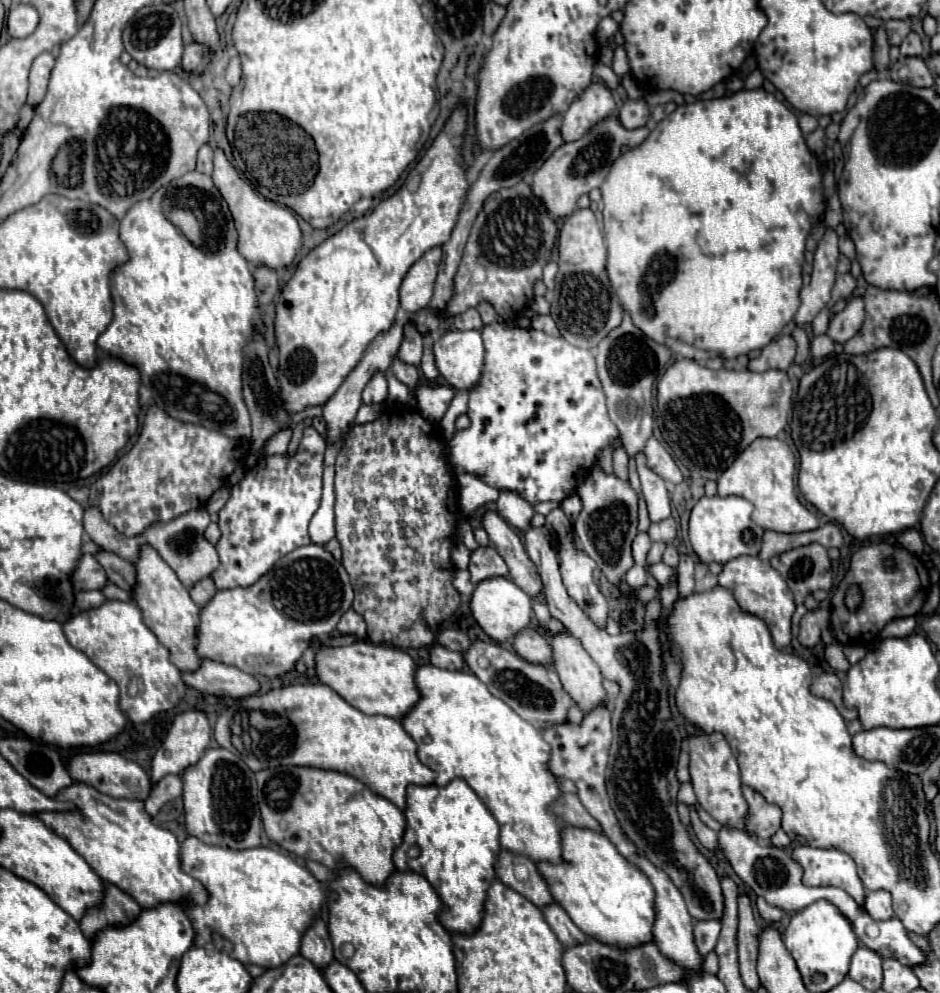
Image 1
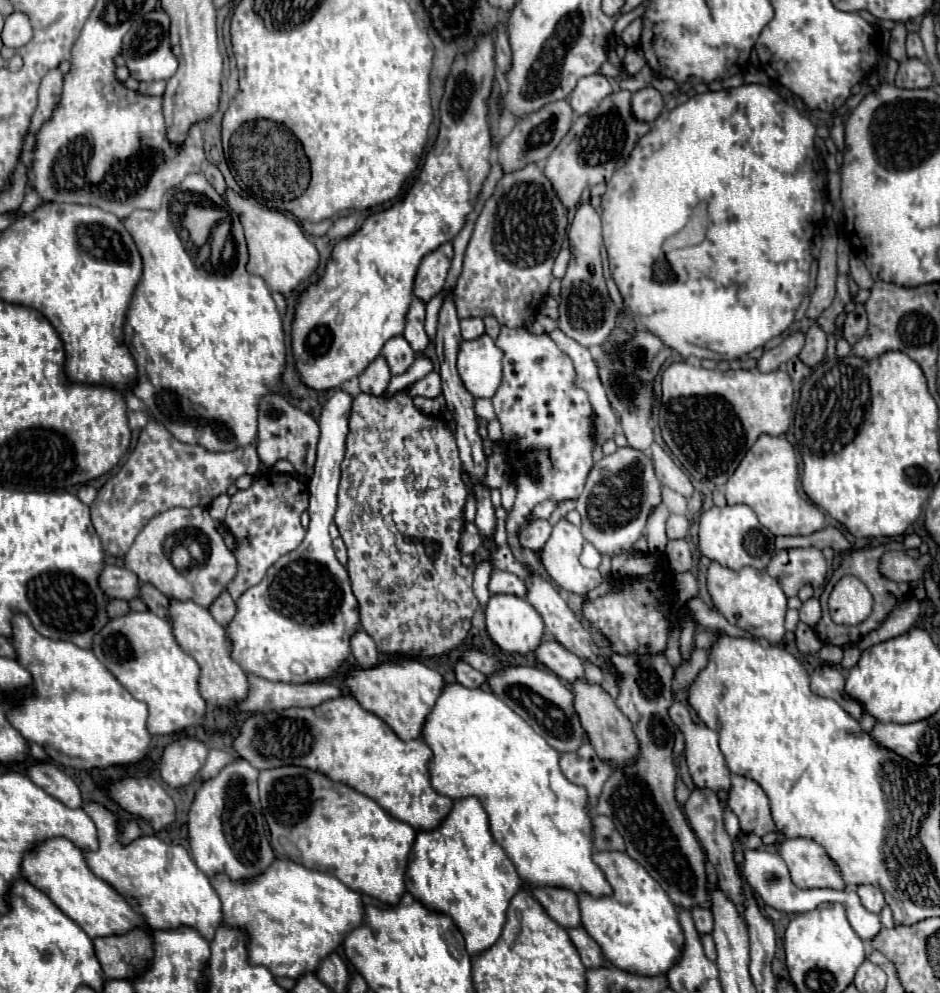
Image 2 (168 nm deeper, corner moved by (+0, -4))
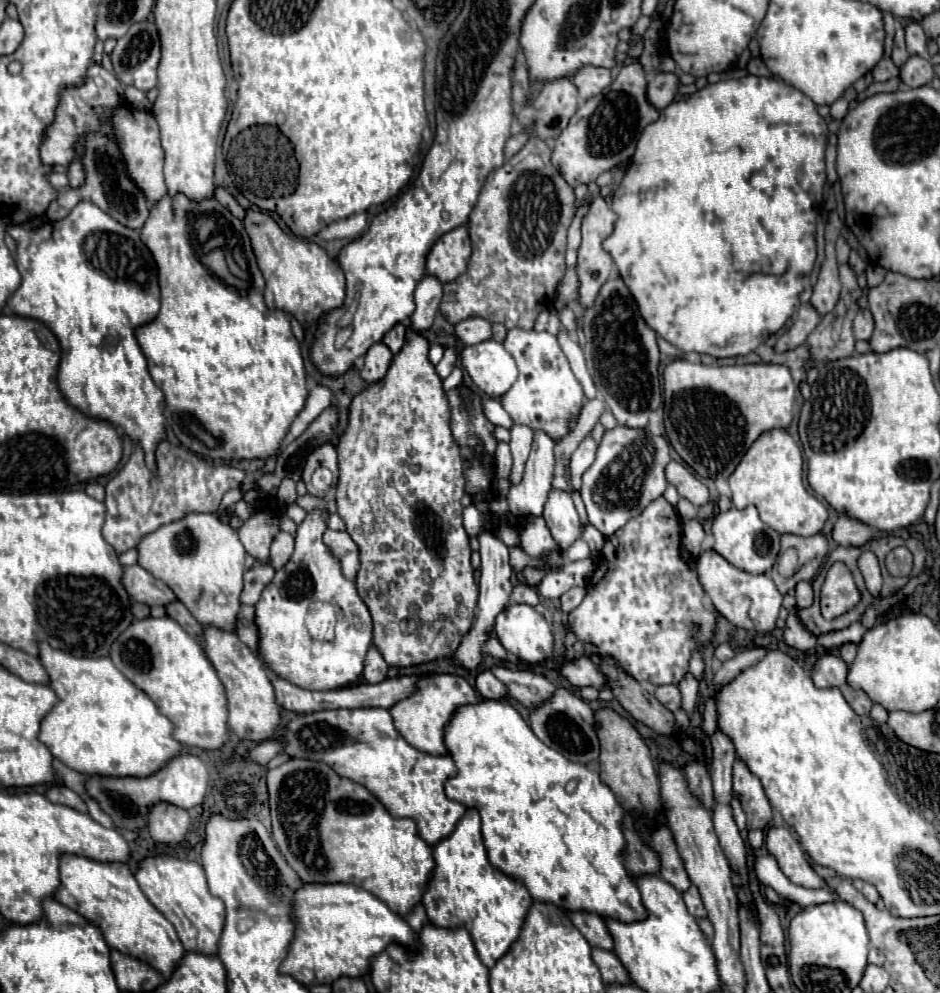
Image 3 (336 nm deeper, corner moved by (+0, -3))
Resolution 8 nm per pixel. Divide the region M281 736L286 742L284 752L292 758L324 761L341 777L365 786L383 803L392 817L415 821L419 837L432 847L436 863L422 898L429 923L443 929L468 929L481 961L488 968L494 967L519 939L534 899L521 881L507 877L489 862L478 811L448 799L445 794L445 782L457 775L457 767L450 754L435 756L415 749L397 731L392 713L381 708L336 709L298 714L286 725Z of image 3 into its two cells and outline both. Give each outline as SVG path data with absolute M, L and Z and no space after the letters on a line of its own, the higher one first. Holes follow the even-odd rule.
M381 708L336 709L298 714L288 723L281 736L286 742L285 753L298 759L324 761L341 777L349 778L363 785L383 803L392 817L413 819L419 837L430 847L435 847L443 839L453 834L457 822L462 819L468 807L448 799L445 794L445 782L457 775L457 767L450 754L429 755L409 745L396 729L392 713Z
M467 809L453 834L432 847L435 869L422 904L430 924L443 929L468 929L475 950L488 968L517 942L534 899L521 881L515 881L489 862L478 811Z

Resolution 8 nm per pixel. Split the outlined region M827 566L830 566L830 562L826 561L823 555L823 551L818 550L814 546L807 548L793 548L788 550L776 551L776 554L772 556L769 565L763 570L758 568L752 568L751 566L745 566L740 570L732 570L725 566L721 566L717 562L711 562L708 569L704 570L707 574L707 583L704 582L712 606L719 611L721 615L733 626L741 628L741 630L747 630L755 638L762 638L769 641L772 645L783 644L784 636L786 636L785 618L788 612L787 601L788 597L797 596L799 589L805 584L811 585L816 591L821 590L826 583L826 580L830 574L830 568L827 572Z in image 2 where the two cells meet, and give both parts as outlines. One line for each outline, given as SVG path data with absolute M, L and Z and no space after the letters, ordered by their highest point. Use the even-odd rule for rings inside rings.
M811 546L776 551L764 569L779 582L785 597L791 598L805 584L821 590L830 574L827 566L830 562L824 558L823 551Z
M711 562L707 574L707 583L704 582L712 606L733 626L747 630L755 638L762 638L772 645L783 644L786 636L785 618L788 612L785 593L779 582L767 574L765 569L758 570L751 566L745 566L740 570L732 570L721 566L717 562Z

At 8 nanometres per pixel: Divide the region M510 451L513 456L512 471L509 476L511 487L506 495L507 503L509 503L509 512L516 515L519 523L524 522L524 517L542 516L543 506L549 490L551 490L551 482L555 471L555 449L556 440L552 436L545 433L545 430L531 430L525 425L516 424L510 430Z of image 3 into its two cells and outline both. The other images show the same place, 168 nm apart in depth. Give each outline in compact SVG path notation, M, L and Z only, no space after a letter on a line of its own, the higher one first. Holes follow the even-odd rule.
M516 424L510 432L511 441L509 446L514 463L508 480L512 486L521 482L522 472L524 472L524 467L531 450L533 430L525 425Z
M545 430L533 431L531 450L524 472L522 472L521 482L517 485L512 485L506 495L507 503L509 503L508 511L517 516L519 523L524 522L524 517L542 516L543 514L543 506L549 490L552 488L551 479L553 479L555 471L555 455L553 455L555 444L556 440L552 439L550 434L545 433Z

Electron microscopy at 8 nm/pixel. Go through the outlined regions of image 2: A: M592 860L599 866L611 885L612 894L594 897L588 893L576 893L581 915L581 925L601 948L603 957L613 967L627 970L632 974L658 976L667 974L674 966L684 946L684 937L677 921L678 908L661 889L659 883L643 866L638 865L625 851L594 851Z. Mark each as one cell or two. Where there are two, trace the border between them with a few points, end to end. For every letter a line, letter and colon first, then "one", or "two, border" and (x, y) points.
A: one

